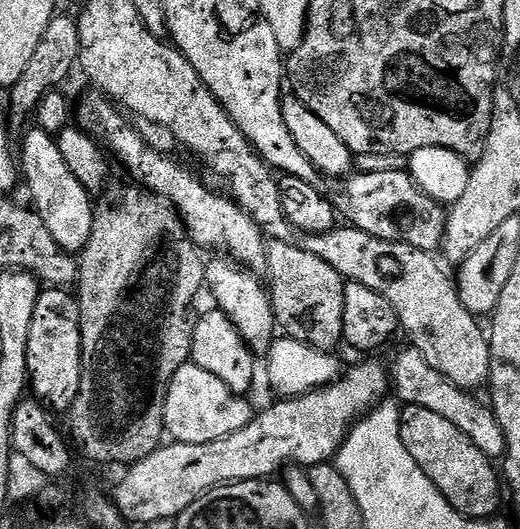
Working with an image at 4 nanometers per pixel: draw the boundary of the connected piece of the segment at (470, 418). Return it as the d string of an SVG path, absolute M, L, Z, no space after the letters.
M404 346L404 349L393 358L392 364L390 363L390 388L394 394L396 391L395 399L401 405L413 404L426 410L434 410L434 414L458 426L458 430L462 430L462 434L466 434L466 438L470 438L470 442L478 446L482 454L489 458L503 457L502 430L494 418L491 407L485 401L483 404L482 401L475 400L472 397L475 395L471 391L454 386L454 382L438 374L438 370L434 370L434 366L430 366L430 362L426 362L426 358L422 358L422 354L416 348Z

